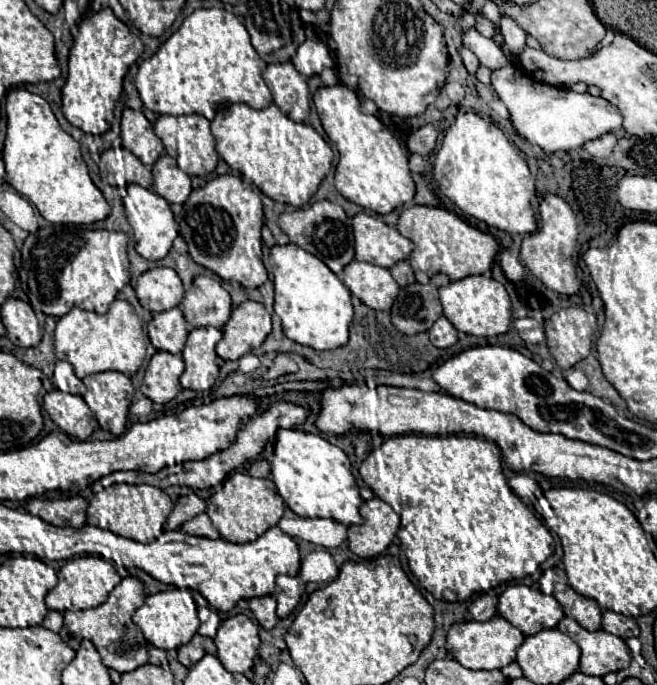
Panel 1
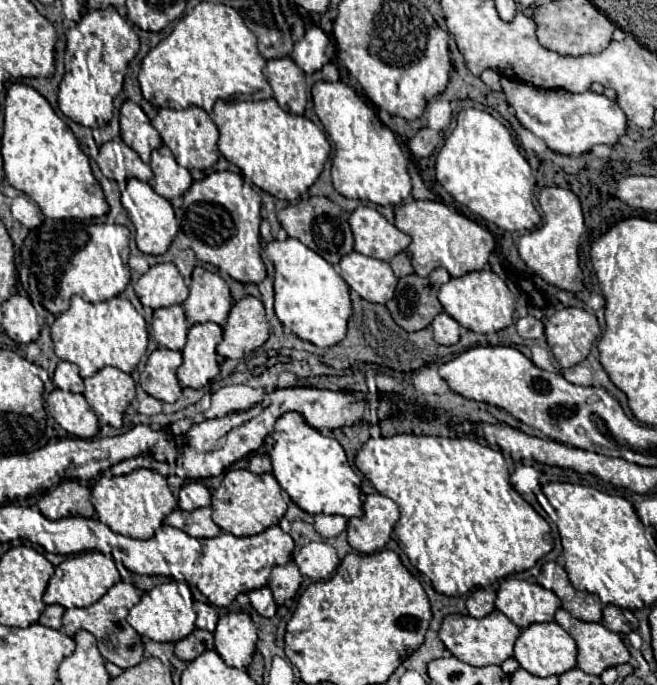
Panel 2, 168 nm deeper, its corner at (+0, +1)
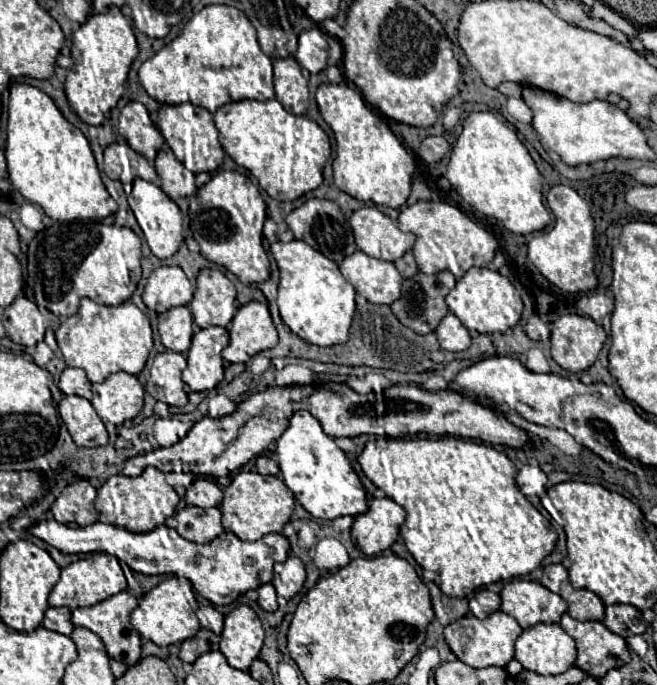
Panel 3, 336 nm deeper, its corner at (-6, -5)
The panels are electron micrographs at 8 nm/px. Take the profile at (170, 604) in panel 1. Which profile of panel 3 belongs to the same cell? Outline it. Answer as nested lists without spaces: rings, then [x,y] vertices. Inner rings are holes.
[[[168,578],[141,598],[139,606],[131,614],[131,624],[141,634],[141,638],[151,640],[157,646],[181,644],[187,638],[193,638],[201,628],[196,614],[198,608],[199,604],[190,582],[179,578]]]

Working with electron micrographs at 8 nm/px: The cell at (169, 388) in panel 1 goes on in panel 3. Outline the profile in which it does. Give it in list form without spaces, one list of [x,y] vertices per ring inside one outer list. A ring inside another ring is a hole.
[[[163,352],[157,354],[151,366],[151,374],[147,378],[145,390],[159,402],[169,406],[185,406],[187,392],[181,380],[181,372],[185,370],[187,360],[183,354],[177,352]]]

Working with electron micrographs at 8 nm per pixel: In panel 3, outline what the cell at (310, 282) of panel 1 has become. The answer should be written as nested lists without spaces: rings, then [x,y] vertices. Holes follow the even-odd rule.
[[[291,240],[287,244],[275,242],[275,244],[271,244],[271,254],[279,266],[279,272],[281,272],[277,306],[279,306],[283,322],[291,328],[291,332],[295,332],[299,338],[303,338],[311,344],[317,344],[317,346],[345,344],[349,338],[349,328],[351,328],[351,320],[355,314],[355,290],[343,278],[337,264],[301,240]]]

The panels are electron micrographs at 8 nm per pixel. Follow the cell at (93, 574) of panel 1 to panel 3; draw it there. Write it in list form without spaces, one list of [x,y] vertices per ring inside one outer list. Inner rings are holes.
[[[91,554],[87,558],[81,558],[61,570],[61,580],[55,584],[55,588],[49,594],[49,606],[67,606],[71,610],[95,606],[103,602],[105,598],[127,590],[127,580],[123,576],[123,570],[119,560],[109,554]]]

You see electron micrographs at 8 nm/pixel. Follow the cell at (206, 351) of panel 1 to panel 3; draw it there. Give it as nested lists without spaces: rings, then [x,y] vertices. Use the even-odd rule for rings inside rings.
[[[209,326],[209,328],[197,330],[193,334],[193,344],[191,344],[189,356],[187,356],[187,368],[183,370],[183,382],[193,392],[211,392],[223,380],[223,358],[221,358],[221,350],[227,344],[229,344],[229,332],[227,332],[227,328],[221,328],[221,326]]]

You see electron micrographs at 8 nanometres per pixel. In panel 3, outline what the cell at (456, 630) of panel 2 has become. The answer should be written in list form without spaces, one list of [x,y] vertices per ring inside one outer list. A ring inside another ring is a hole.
[[[493,612],[491,616],[479,620],[475,616],[463,616],[445,626],[445,642],[451,652],[471,668],[489,668],[489,666],[507,666],[515,656],[515,640],[521,636],[523,628],[515,618],[505,612]]]

